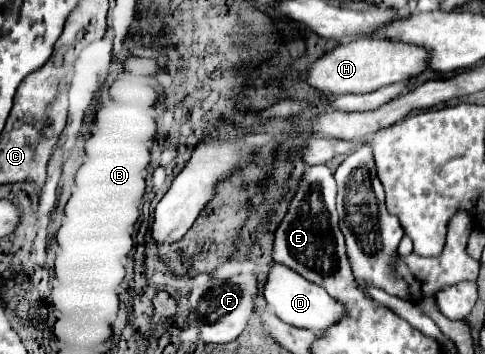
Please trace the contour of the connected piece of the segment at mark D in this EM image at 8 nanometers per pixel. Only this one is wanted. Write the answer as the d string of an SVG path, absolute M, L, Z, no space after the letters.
M278 263L272 265L268 283L264 285L262 293L264 293L268 309L272 313L276 313L282 321L286 321L290 325L296 325L296 327L302 327L302 329L326 331L346 317L346 307L342 303L334 301L324 287L302 279L298 273L294 273L292 269L286 269Z

